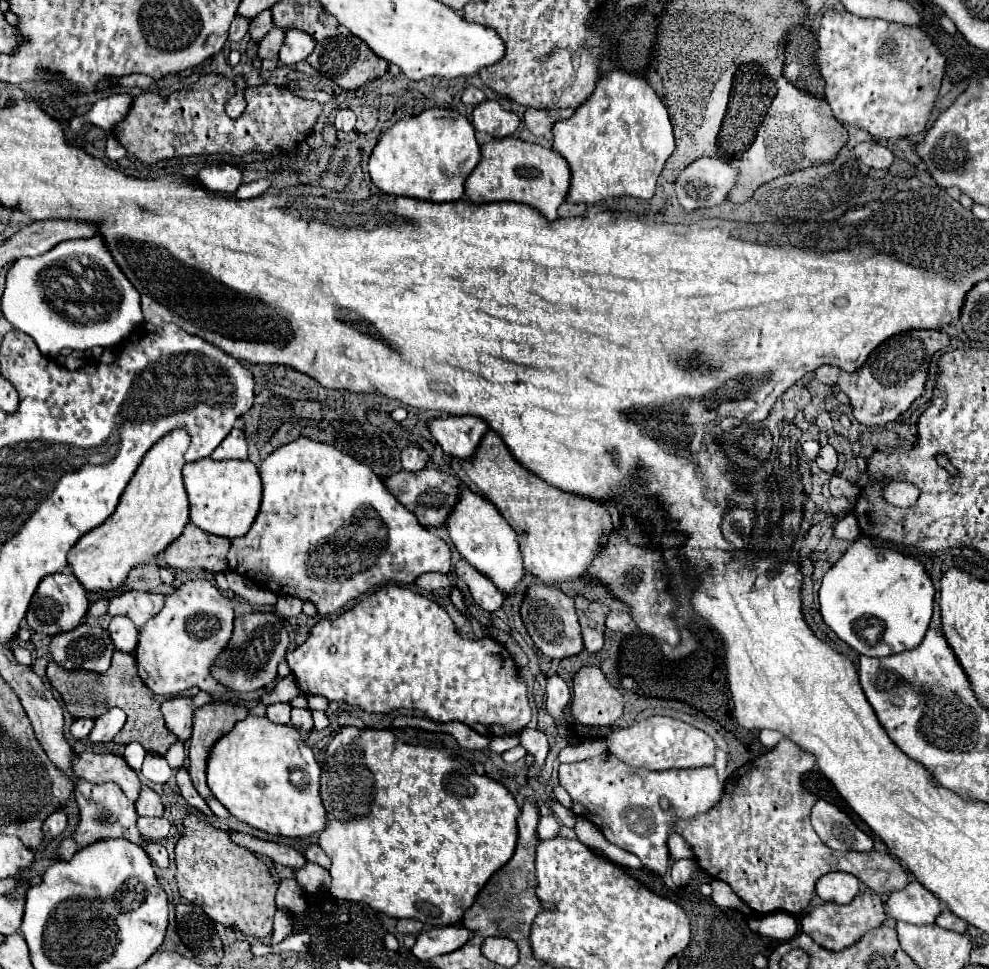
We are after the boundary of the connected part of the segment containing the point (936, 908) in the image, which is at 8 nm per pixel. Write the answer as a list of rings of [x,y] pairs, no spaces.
[[[911,881],[905,889],[893,891],[889,895],[887,909],[895,921],[929,925],[935,923],[937,915],[941,913],[941,901],[919,881]]]

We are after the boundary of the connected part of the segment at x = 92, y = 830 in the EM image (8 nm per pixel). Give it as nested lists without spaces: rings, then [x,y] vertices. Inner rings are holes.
[[[75,779],[75,801],[79,805],[79,825],[73,837],[79,839],[81,847],[105,837],[125,837],[141,845],[137,825],[135,825],[135,819],[137,819],[135,805],[131,805],[131,801],[123,795],[117,783],[89,783],[85,779]],[[109,785],[111,785],[111,793],[107,789]],[[91,793],[103,793],[103,795],[91,795]]]

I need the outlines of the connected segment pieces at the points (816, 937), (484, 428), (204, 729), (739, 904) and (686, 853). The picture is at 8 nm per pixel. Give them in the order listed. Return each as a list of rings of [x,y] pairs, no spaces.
[[[863,891],[847,905],[821,903],[819,907],[811,909],[809,913],[797,915],[797,921],[801,925],[801,931],[807,933],[815,943],[819,943],[821,947],[825,947],[829,951],[841,951],[845,947],[851,947],[851,943],[855,945],[867,931],[881,927],[885,921],[885,909],[883,909],[883,901],[879,899],[877,893]]]
[[[461,415],[461,417],[435,417],[427,425],[429,433],[443,447],[445,453],[453,457],[469,457],[475,453],[481,437],[489,431],[489,425],[481,417]]]
[[[213,701],[193,711],[193,735],[189,739],[187,759],[189,759],[189,773],[193,785],[201,797],[205,799],[213,797],[211,791],[207,791],[207,781],[205,781],[205,765],[207,765],[205,761],[209,747],[213,747],[219,735],[231,731],[235,721],[245,719],[247,715],[249,711],[245,707],[229,705],[225,701]]]
[[[715,879],[715,881],[711,881],[711,887],[713,887],[713,901],[719,907],[723,905],[727,909],[737,909],[737,911],[741,911],[745,915],[753,915],[753,909],[741,897],[737,897],[735,891],[725,881]]]
[[[671,835],[669,837],[669,851],[671,851],[671,859],[679,861],[679,859],[693,859],[693,849],[689,847],[689,843],[683,837]]]

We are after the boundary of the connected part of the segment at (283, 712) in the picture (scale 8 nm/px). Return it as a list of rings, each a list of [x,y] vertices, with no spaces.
[[[273,703],[267,707],[267,717],[275,723],[283,723],[289,725],[289,713],[291,713],[291,705],[289,703]]]

